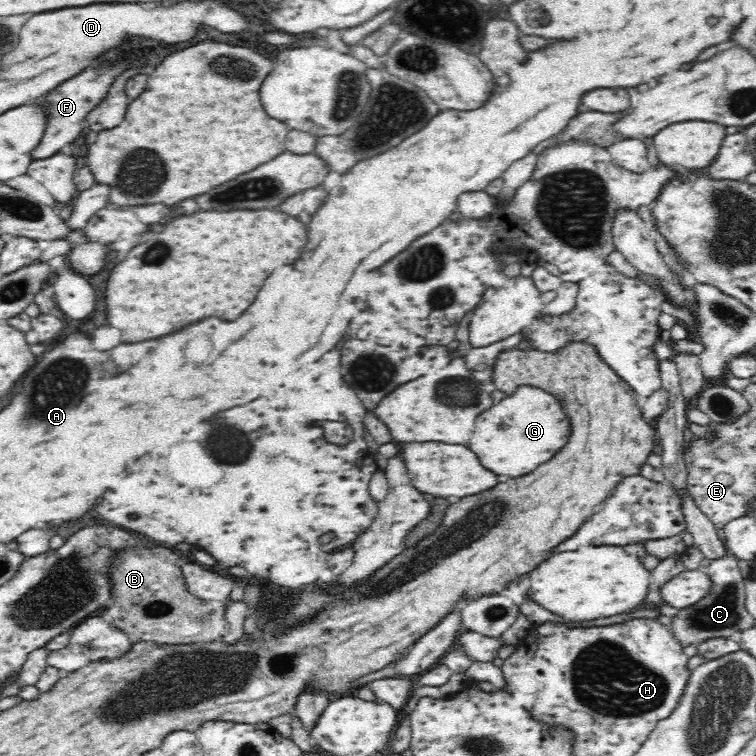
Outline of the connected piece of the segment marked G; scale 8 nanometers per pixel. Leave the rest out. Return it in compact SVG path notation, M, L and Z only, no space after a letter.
M521 384L476 418L470 448L492 472L522 476L548 462L568 444L572 432L570 420L573 418L568 418L564 401L558 395L536 385Z

